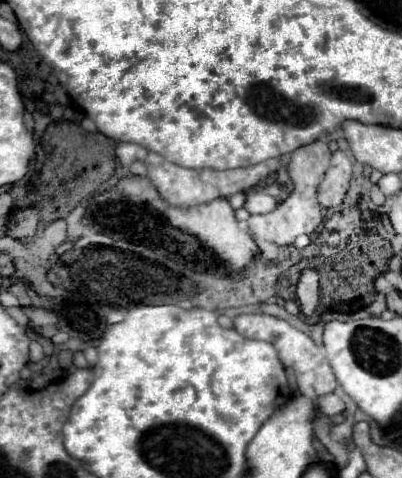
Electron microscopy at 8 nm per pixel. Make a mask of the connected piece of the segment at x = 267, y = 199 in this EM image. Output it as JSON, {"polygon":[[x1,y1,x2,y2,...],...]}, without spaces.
{"polygon":[[251,191,247,193,247,199,245,199,245,209,255,215,255,213,269,213,273,211,275,207,279,205,279,201,267,193,261,193,261,191]]}

